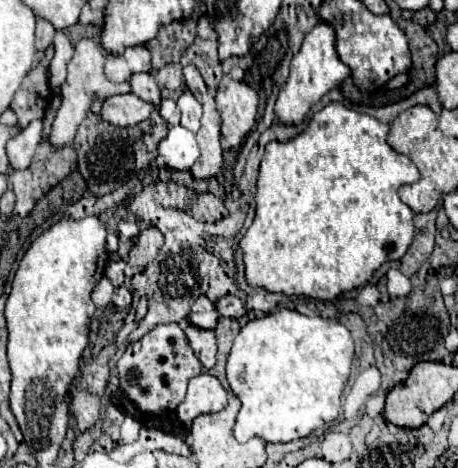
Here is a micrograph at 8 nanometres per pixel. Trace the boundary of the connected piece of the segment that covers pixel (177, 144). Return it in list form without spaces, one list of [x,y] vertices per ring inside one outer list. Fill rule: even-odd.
[[[169,126],[169,134],[159,142],[159,156],[173,170],[191,170],[199,158],[195,134],[183,126]]]

